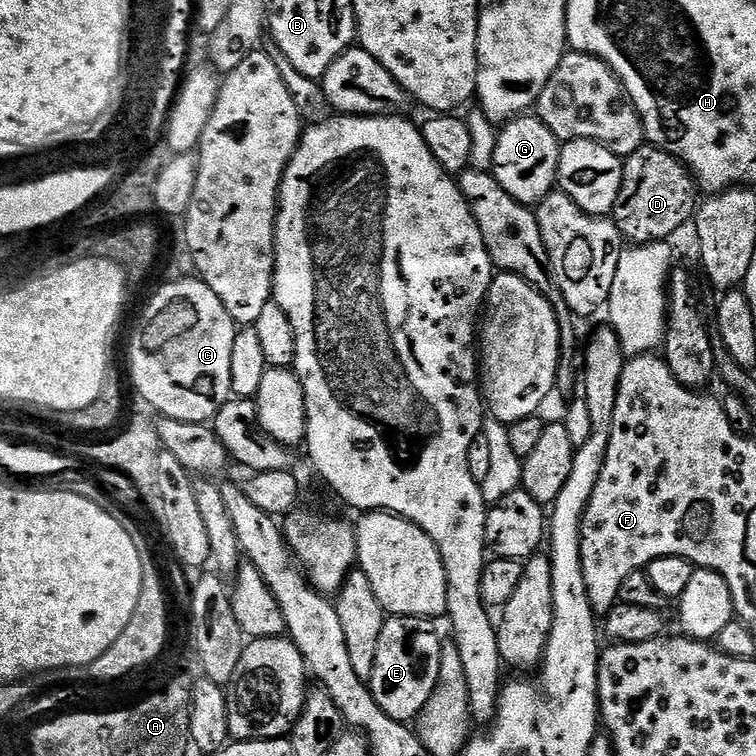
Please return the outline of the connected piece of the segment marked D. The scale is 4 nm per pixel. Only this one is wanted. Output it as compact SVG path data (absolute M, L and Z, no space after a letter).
M645 146L624 160L624 181L610 216L616 221L621 241L642 245L671 241L672 235L695 217L698 185L687 166L666 150Z

